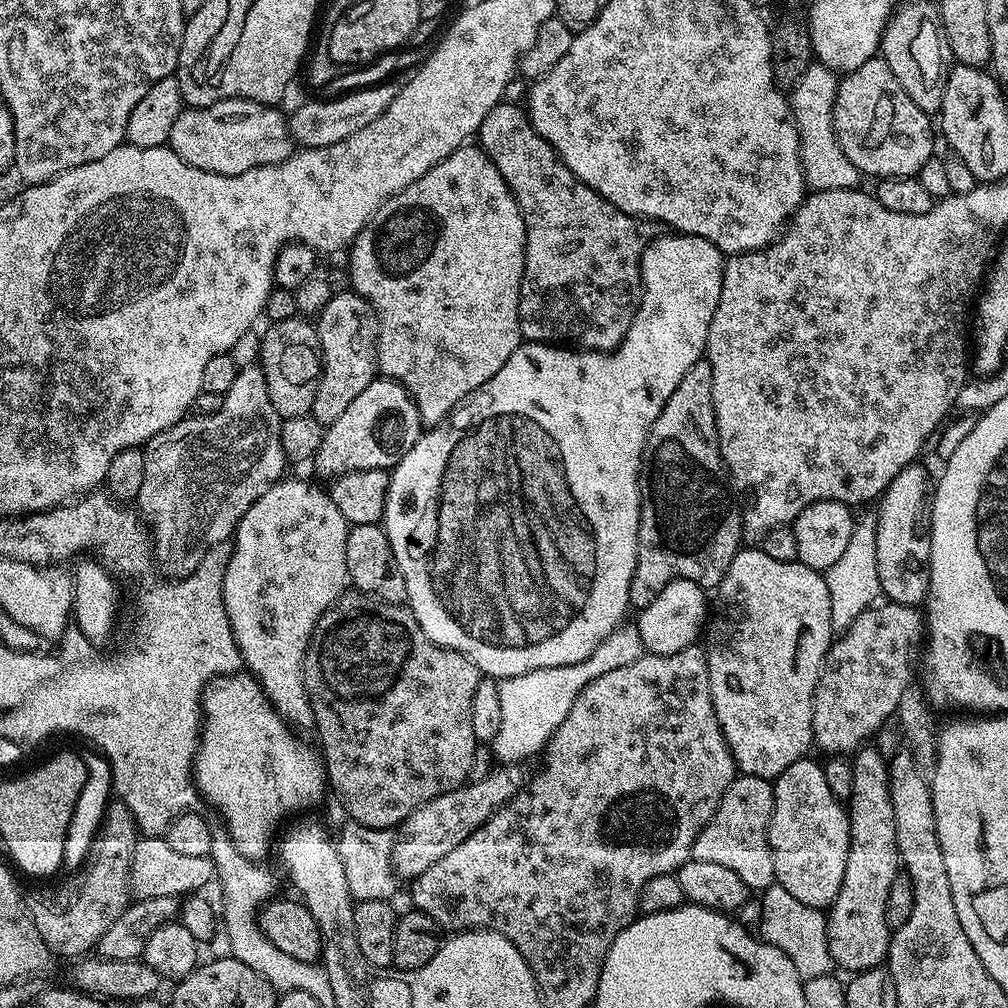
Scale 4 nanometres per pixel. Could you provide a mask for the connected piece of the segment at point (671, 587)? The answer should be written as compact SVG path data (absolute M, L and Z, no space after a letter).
M679 578L670 581L658 594L650 606L639 611L634 626L639 630L639 638L647 653L655 656L677 653L697 643L708 618L707 593L692 580Z

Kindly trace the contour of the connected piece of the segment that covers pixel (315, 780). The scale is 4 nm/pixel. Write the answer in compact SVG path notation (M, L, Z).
M251 674L219 677L204 690L200 746L194 765L196 788L220 811L234 846L257 862L269 859L268 851L274 848L272 835L283 816L299 808L312 808L324 792L326 796L321 757L296 740L295 734Z

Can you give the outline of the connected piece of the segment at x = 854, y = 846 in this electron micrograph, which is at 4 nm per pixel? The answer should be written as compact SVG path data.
M861 746L851 757L854 774L853 793L846 801L850 822L850 850L846 854L846 874L842 874L842 890L827 909L829 954L837 969L845 968L848 974L865 972L881 967L888 959L890 929L886 918L886 898L901 871L898 834L894 830L894 802L890 798L889 761L876 748Z

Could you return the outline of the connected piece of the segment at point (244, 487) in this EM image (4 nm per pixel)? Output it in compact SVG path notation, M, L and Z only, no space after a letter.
M260 367L239 369L234 386L230 386L223 397L222 406L214 414L189 415L174 427L159 432L142 448L146 475L134 504L144 523L150 526L152 555L159 571L168 578L189 576L210 549L231 541L242 514L285 475L286 457L280 433L282 417L274 410L274 402L270 402L270 390Z

